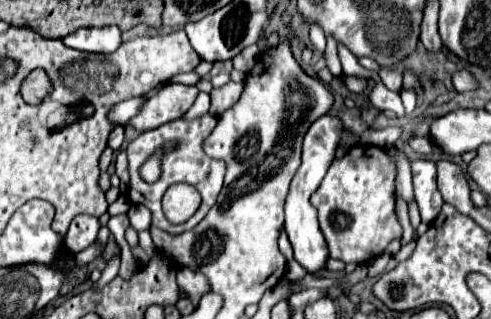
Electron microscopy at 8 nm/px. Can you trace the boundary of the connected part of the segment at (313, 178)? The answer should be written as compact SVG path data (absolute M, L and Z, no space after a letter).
M324 115L318 121L312 123L312 127L308 129L306 137L304 137L304 147L302 147L302 165L298 167L292 183L290 183L290 191L286 195L286 203L284 203L284 213L286 213L286 235L292 243L294 249L294 259L308 271L314 273L322 267L326 267L326 259L328 259L328 247L324 241L324 235L318 227L318 219L316 219L316 209L310 203L310 195L320 187L330 163L334 161L334 153L336 147L342 139L342 133L348 133L350 129L342 125L340 117L332 117L332 115Z

